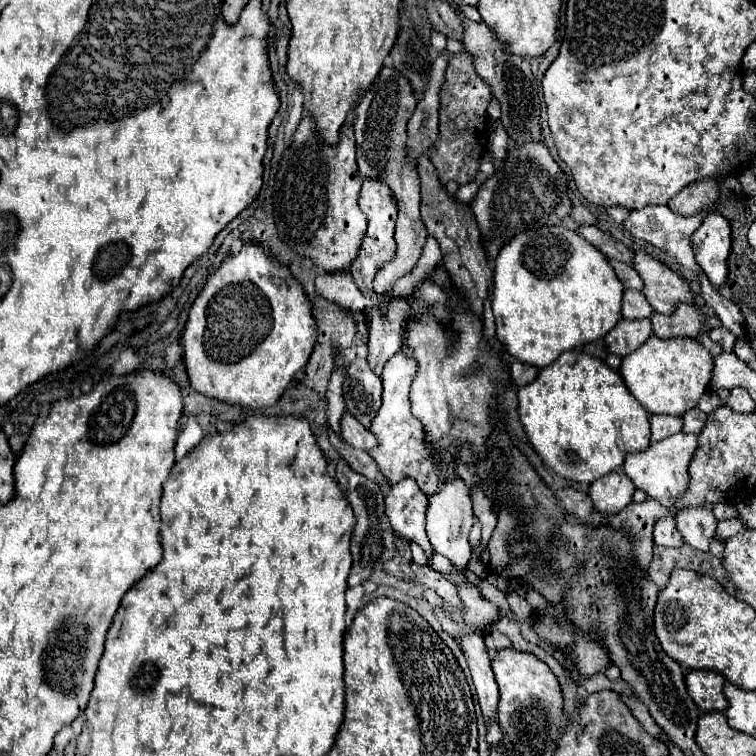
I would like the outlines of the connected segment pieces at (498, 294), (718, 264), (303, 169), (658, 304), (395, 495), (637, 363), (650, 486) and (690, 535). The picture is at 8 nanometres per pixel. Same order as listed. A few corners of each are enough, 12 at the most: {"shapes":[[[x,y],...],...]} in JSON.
{"shapes":[[[562,225],[494,261],[496,335],[544,369],[604,337],[624,285]],[[710,213],[692,235],[698,265],[716,287],[728,277],[730,223]],[[306,115],[276,173],[280,239],[326,273],[366,233],[352,125]],[[638,251],[634,269],[654,311],[694,305],[688,281]],[[404,479],[386,493],[394,535],[418,543],[430,561],[424,531],[428,497]],[[688,337],[650,341],[620,375],[650,415],[684,415],[712,379]],[[676,433],[630,453],[624,473],[662,505],[688,489],[698,437]],[[678,509],[684,541],[708,551],[718,519],[708,509]]]}

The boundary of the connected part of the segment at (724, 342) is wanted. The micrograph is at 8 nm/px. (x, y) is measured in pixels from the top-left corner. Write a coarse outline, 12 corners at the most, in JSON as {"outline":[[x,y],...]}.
{"outline":[[712,329],[710,339],[732,353],[736,337],[728,329]]}

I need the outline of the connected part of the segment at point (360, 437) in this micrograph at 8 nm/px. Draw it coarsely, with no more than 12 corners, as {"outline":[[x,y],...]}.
{"outline":[[350,413],[342,415],[342,439],[370,451],[378,439]]}

